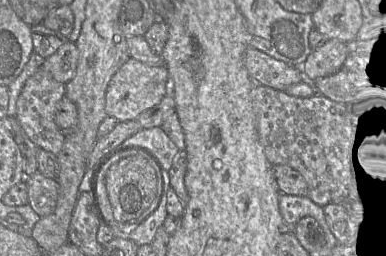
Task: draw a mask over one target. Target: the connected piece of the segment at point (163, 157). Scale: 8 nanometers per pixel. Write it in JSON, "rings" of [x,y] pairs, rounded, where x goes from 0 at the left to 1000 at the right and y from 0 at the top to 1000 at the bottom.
{"rings":[[[417,496],[365,504],[350,527],[326,543],[308,566],[313,578],[363,574],[383,590],[415,641],[417,656],[433,668],[443,656],[451,621],[472,598],[448,551],[433,531]]]}

